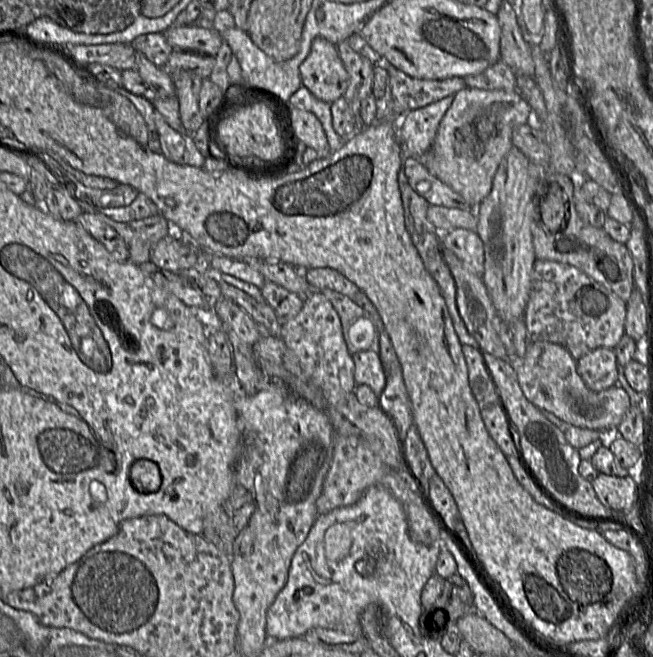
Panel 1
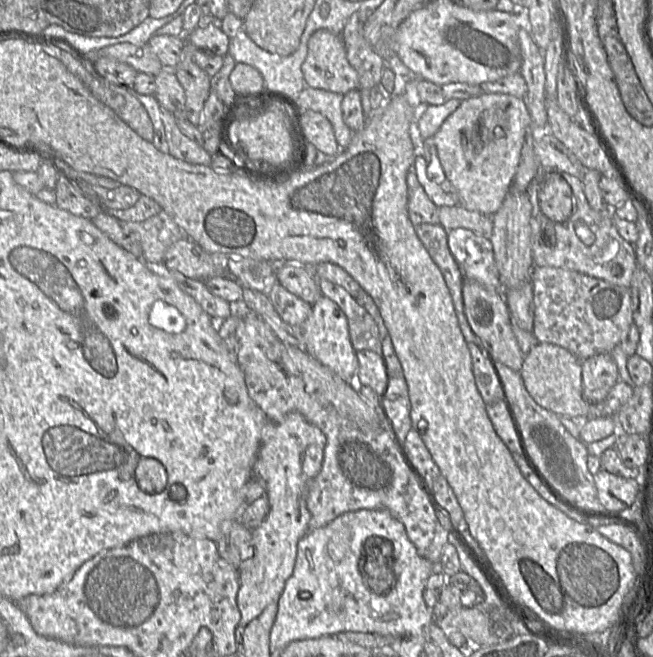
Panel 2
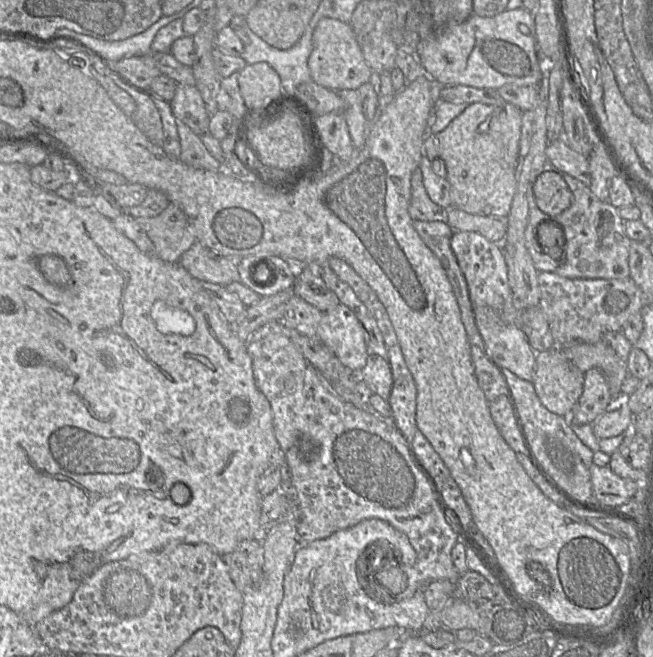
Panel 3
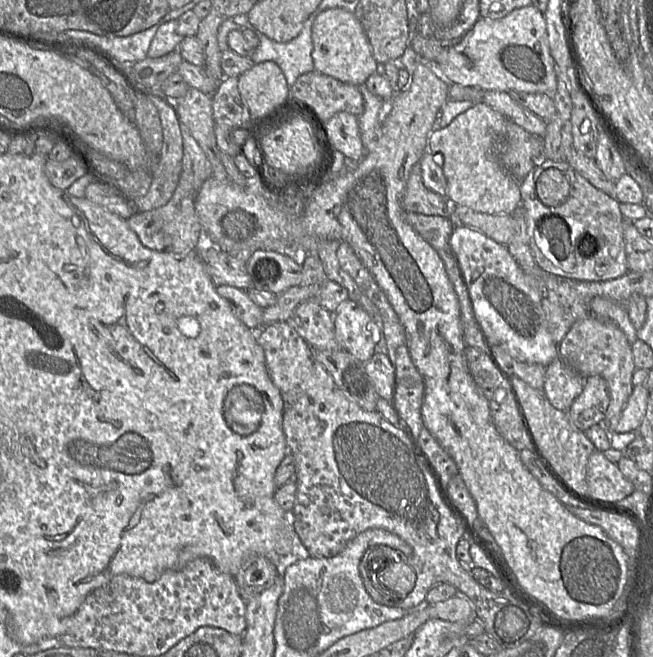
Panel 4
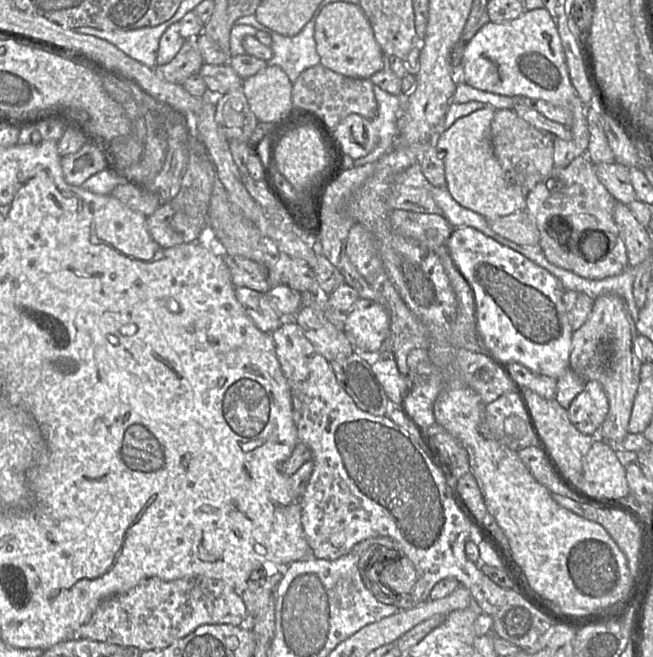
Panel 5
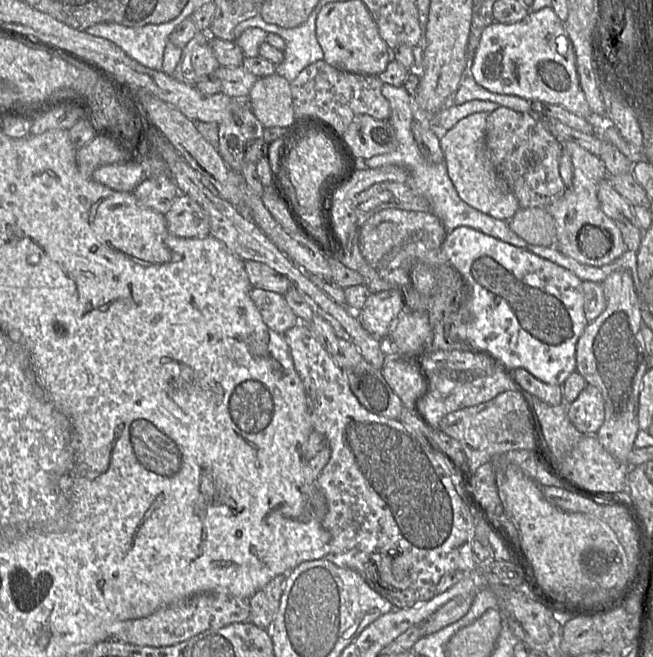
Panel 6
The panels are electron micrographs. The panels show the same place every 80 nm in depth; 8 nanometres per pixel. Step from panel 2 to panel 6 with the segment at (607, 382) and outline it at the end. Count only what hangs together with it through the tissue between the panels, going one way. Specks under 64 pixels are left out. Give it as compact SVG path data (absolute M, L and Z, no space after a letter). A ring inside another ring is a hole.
M587 384L578 397L567 406L567 416L583 435L596 435L604 422L604 399L600 390Z

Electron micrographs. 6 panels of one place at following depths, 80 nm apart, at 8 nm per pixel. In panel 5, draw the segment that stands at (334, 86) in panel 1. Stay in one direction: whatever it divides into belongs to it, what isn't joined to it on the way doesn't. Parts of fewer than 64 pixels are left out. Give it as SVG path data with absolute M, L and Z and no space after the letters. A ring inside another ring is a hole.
M333 2L326 5L316 18L314 38L320 64L336 73L370 79L375 73L384 69L385 55L359 4Z

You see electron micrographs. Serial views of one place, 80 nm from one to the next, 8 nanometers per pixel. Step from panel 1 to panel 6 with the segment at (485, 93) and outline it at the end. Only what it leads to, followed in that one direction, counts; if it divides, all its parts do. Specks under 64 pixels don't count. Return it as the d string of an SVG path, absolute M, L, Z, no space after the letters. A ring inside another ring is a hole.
M479 112L459 120L440 139L440 145L448 176L459 197L482 213L508 221L520 209L520 205L490 160L485 144L487 116L487 113Z

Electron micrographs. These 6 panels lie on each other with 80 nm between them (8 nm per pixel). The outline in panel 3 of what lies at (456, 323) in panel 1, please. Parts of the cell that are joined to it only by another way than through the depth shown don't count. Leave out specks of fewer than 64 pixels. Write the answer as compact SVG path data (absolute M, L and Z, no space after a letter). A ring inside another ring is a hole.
M413 220L413 226L424 243L440 260L447 274L459 306L461 321L470 346L475 345L484 351L484 342L475 324L469 290L450 246L454 230L447 222L442 221Z

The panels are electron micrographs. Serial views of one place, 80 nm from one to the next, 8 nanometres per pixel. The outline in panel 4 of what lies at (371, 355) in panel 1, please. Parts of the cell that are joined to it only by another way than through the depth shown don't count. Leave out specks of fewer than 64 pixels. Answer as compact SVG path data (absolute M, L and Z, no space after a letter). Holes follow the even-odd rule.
M387 353L374 354L365 364L365 371L377 394L391 401L395 390L395 367Z

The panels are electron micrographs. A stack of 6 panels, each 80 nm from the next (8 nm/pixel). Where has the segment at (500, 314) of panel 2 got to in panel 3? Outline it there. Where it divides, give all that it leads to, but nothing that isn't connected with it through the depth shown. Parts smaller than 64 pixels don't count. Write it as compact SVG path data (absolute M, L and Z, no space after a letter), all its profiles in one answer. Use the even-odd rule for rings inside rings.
M473 306L475 324L484 342L484 352L495 365L508 369L517 377L532 382L536 352L531 349L525 334L514 324L504 321L487 306Z

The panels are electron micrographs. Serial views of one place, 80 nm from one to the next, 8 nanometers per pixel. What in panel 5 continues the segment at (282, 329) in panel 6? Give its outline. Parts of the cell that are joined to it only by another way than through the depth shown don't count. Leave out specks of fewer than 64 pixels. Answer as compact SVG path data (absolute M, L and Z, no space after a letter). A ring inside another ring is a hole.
M236 287L235 295L257 328L264 333L271 334L286 319L272 306L265 293L246 287Z

